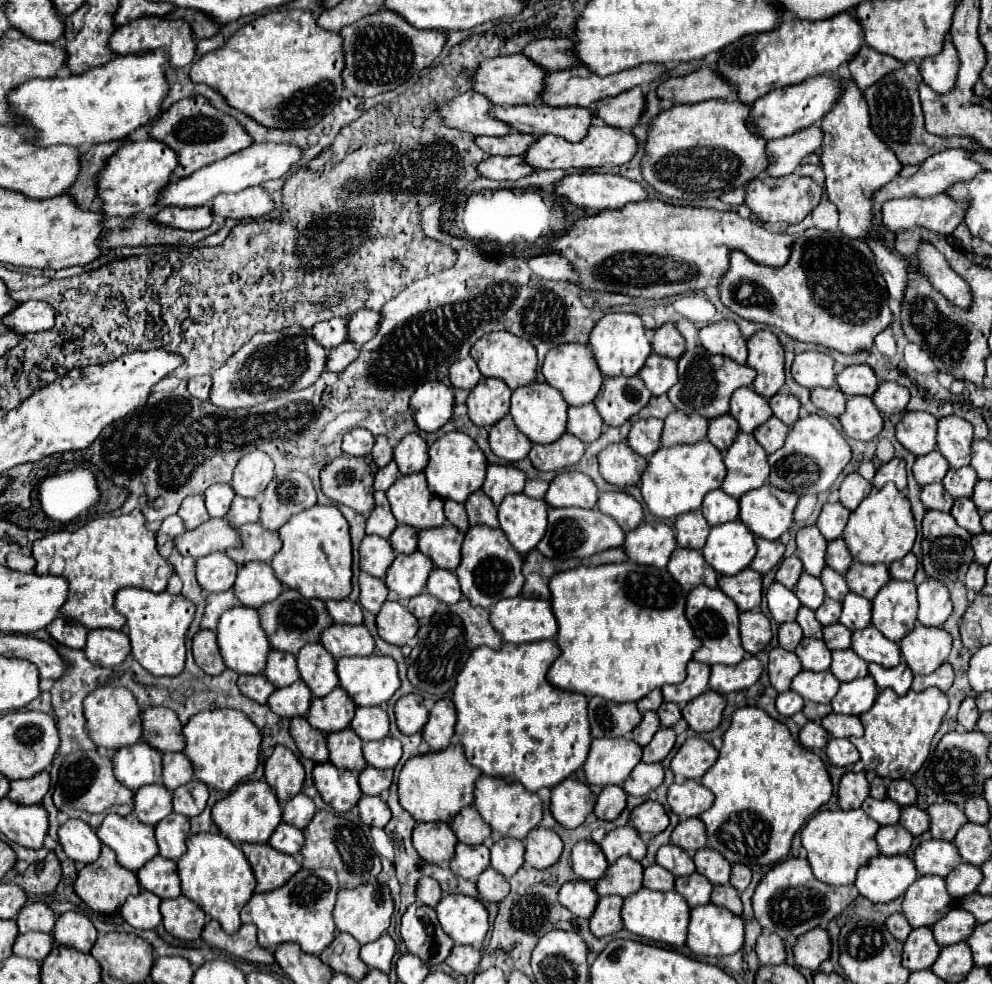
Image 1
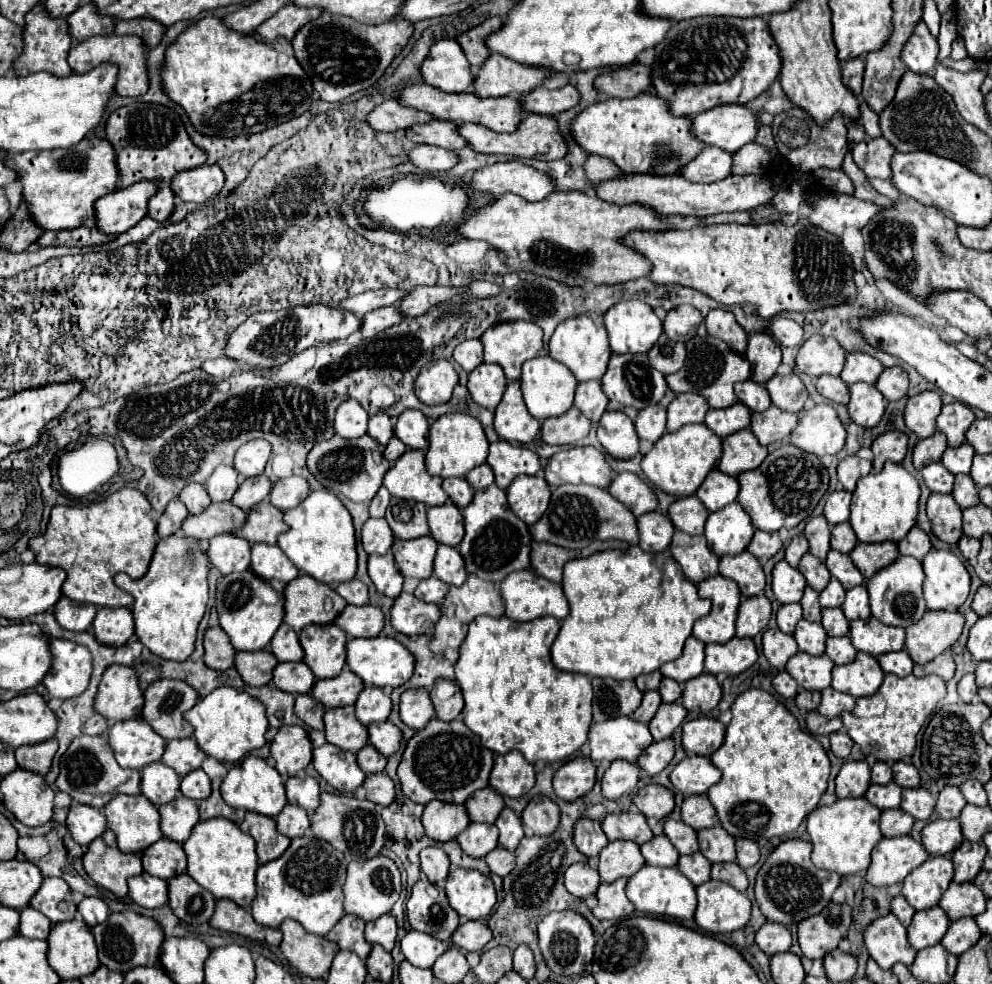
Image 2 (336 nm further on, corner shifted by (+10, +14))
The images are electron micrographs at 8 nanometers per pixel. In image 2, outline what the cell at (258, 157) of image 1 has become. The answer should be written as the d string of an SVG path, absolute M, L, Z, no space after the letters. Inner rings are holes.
M137 182L115 190L95 202L95 226L107 236L119 236L131 230L147 216L147 202L159 184Z

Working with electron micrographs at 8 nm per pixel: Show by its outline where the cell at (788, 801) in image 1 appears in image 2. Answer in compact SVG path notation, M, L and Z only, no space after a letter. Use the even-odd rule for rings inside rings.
M747 690L739 694L731 706L733 720L727 726L725 740L719 750L713 752L713 764L723 772L723 778L709 788L707 796L717 810L719 824L735 838L757 840L759 836L773 838L795 832L799 824L819 806L823 792L827 790L829 758L819 740L803 732L797 718L769 692Z

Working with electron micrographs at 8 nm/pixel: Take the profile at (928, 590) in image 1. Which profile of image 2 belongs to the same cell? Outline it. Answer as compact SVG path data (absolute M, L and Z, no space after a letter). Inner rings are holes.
M933 548L923 558L923 568L923 592L929 610L957 610L967 600L971 578L959 556Z

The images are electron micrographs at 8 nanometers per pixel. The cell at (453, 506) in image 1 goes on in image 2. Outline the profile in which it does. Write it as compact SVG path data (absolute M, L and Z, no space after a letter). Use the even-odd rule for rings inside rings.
M445 478L443 480L443 490L449 494L449 498L459 508L465 508L473 500L473 494L475 494L475 490L467 484L465 478Z

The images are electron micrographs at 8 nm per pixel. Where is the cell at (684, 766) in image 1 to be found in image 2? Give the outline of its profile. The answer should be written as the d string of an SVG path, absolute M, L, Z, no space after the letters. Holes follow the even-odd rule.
M695 718L683 726L683 748L687 754L711 756L725 738L725 726L715 718Z

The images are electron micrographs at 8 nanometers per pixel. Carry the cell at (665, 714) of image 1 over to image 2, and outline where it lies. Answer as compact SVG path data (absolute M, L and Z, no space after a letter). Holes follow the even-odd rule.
M663 678L663 680L661 680L659 694L661 694L663 702L679 702L681 692L683 692L683 688L681 688L679 682L675 682L675 680L671 680L671 678Z

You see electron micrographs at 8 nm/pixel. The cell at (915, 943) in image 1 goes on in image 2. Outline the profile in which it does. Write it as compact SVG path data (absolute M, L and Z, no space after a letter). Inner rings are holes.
M933 906L929 910L921 910L921 912L917 912L913 916L911 926L907 928L909 930L909 944L915 950L935 946L945 936L949 924L951 924L951 920L943 912L943 908Z

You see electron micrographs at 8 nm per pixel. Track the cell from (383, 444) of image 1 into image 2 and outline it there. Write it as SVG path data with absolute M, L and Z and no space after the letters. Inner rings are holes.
M385 412L371 416L367 434L369 434L371 438L375 438L379 444L387 444L389 438L393 436L393 424L391 424L391 418L389 418Z

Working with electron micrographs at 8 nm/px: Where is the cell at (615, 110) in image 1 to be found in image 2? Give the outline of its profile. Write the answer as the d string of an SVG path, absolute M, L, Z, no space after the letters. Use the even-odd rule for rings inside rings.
M571 84L553 92L535 88L529 94L521 96L521 110L543 116L557 116L559 112L573 108L577 102L579 102L579 92Z

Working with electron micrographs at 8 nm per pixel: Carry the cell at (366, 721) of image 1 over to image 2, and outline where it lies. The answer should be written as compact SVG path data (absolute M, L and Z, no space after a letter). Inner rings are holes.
M365 686L355 702L355 714L363 724L385 722L391 714L391 698L377 686Z

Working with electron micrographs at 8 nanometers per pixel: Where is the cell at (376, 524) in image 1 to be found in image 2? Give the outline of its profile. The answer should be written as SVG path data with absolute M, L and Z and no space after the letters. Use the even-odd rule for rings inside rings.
M381 486L379 492L375 494L375 498L373 498L371 504L369 504L369 514L371 514L371 518L383 518L383 516L385 516L385 510L387 510L387 506L389 506L389 498L391 498L389 490L387 490L385 486Z

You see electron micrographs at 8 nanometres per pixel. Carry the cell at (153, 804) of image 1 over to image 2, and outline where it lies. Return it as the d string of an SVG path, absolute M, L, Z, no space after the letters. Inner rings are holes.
M163 762L147 764L141 770L141 792L155 804L167 804L177 798L181 778Z

